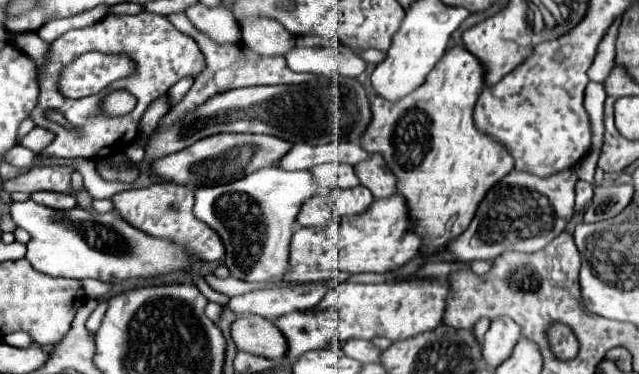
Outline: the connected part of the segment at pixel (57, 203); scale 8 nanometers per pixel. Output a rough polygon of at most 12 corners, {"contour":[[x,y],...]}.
{"contour":[[35,192],[31,200],[55,210],[71,210],[77,206],[73,194]]}

